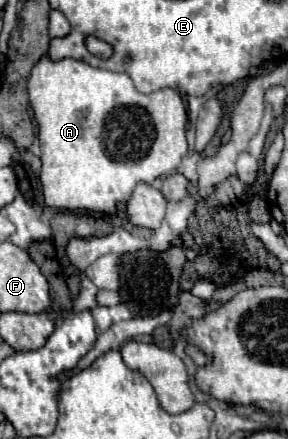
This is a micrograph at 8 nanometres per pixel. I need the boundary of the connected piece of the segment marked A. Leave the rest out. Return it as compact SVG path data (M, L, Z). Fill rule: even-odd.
M44 56L30 74L30 82L28 82L28 96L30 96L30 106L34 110L34 116L38 120L38 136L40 136L40 150L42 150L42 172L40 172L40 182L44 188L44 202L46 206L52 208L66 208L66 210L90 210L90 212L106 212L106 214L116 214L116 206L120 202L126 202L134 190L134 186L138 182L146 182L152 184L158 176L168 174L172 170L178 168L180 160L186 156L186 106L180 98L180 94L172 88L162 88L156 90L152 94L140 94L134 88L134 82L128 74L124 72L108 72L108 70L100 70L100 68L92 68L86 62L78 62L78 60L58 60L52 62L48 60L48 56Z

